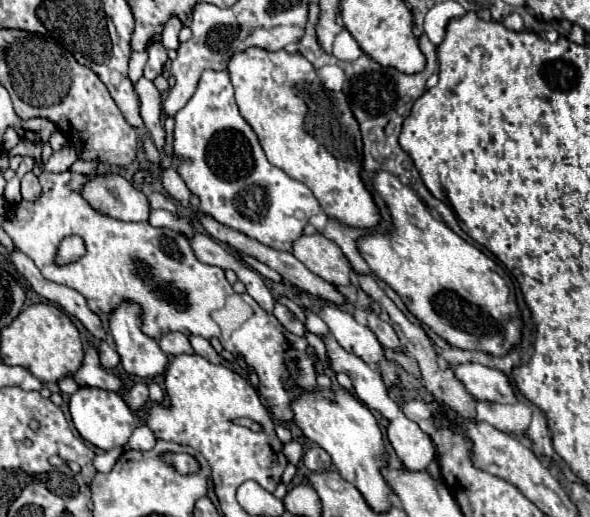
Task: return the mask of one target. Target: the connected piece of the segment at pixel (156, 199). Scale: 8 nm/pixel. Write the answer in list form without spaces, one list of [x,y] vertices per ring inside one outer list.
[[[149,192],[147,194],[147,200],[149,200],[149,206],[151,208],[163,208],[163,210],[169,210],[169,212],[177,212],[175,204],[167,196],[163,196],[159,192]]]

